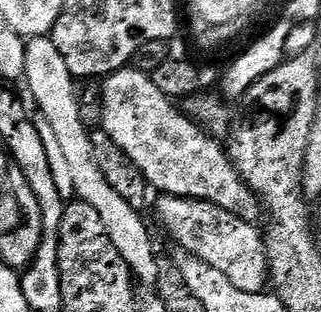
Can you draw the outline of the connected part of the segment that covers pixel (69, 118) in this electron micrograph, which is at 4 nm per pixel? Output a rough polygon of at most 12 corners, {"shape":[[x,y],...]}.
{"shape":[[34,58],[24,82],[52,122],[79,199],[104,220],[108,240],[141,285],[157,287],[150,230],[104,180],[80,120],[74,75]]}

